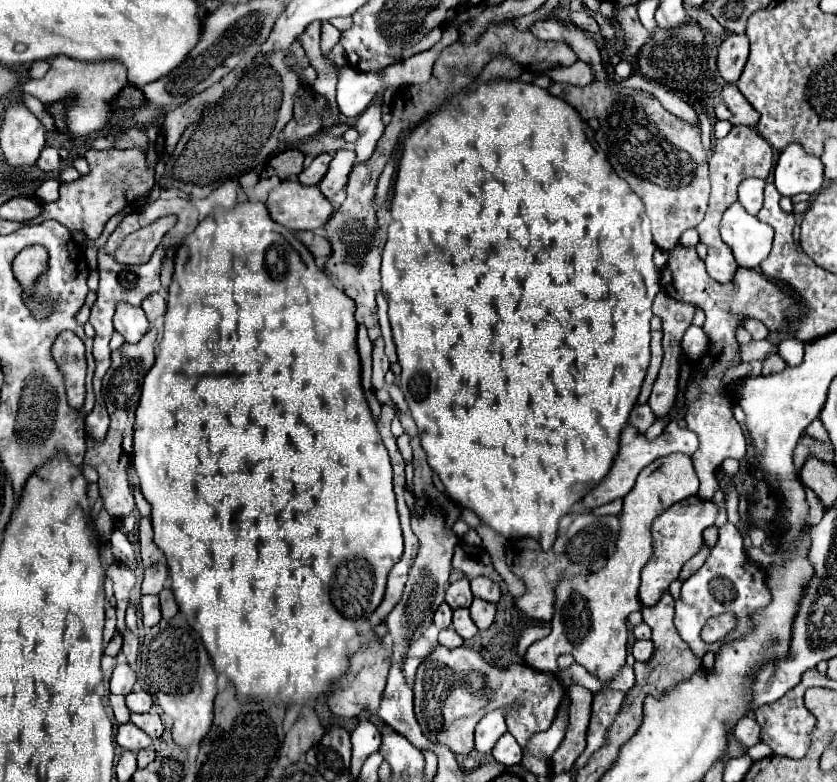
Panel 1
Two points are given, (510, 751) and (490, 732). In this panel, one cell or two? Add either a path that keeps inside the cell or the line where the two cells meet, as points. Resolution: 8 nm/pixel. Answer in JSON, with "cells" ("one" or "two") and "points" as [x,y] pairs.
{"cells":"two","points":[[491,757],[492,751],[494,750],[494,745],[496,745],[498,739],[500,739],[500,737],[502,735],[505,735],[507,732]]}

